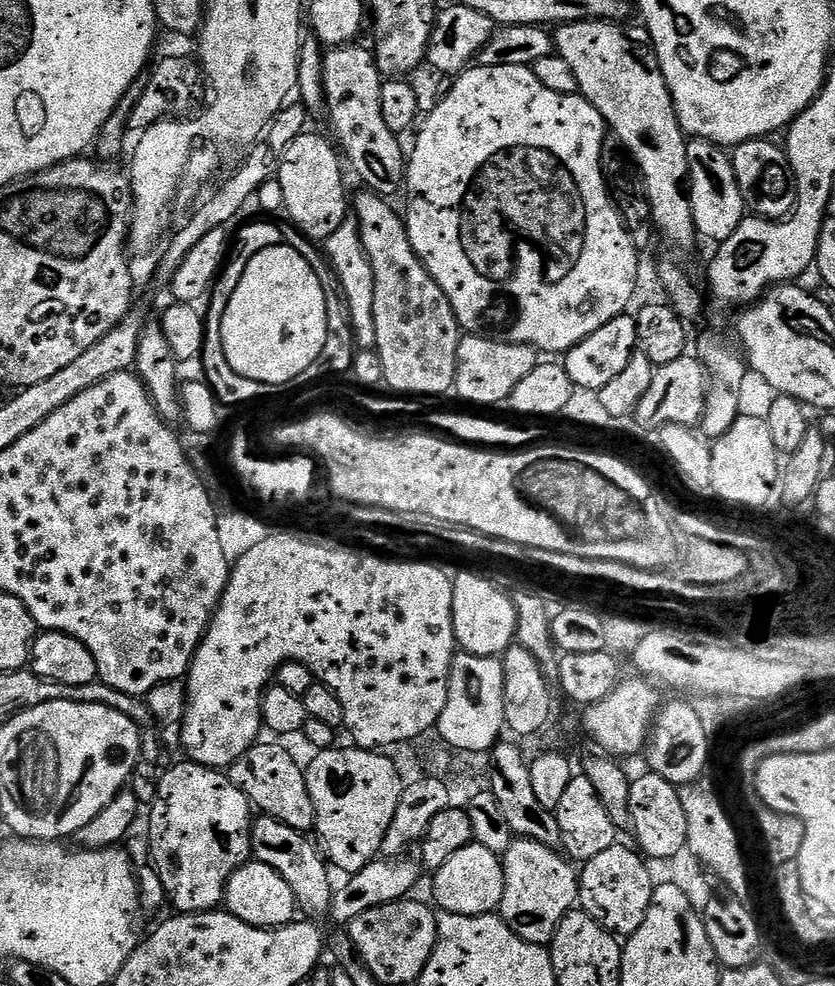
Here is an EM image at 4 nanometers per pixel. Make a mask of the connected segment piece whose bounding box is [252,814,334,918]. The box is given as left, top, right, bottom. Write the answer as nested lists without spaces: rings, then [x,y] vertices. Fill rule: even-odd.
[[[260,814],[253,819],[252,856],[255,863],[270,866],[270,870],[278,870],[278,874],[282,874],[282,878],[286,878],[290,890],[294,890],[296,907],[305,917],[327,917],[332,910],[334,883],[332,884],[331,874],[333,875],[333,873],[330,871],[321,849],[315,843],[312,845],[308,839],[309,837],[305,833],[286,826],[286,822],[278,822],[278,818]]]

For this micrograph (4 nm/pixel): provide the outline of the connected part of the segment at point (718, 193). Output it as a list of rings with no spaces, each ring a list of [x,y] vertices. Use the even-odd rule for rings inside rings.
[[[693,139],[688,145],[688,179],[690,185],[690,199],[692,201],[692,213],[694,214],[694,226],[701,237],[704,236],[713,242],[719,242],[730,238],[734,230],[744,221],[746,205],[742,198],[742,190],[738,186],[738,178],[734,174],[731,155],[721,145],[712,144],[709,140]]]

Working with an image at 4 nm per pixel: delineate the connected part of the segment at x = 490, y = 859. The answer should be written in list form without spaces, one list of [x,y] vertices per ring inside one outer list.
[[[475,842],[462,846],[462,850],[451,856],[446,866],[439,868],[431,879],[432,896],[437,904],[435,907],[443,913],[487,916],[495,913],[502,902],[504,865],[501,857]]]

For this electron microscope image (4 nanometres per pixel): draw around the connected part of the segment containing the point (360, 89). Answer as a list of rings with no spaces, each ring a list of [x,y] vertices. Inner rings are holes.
[[[356,42],[344,44],[340,48],[328,48],[323,53],[324,103],[332,123],[331,135],[342,149],[347,163],[349,160],[353,170],[360,175],[363,187],[392,198],[406,184],[406,148],[400,145],[401,137],[386,126],[386,118],[382,118],[382,73],[373,49],[359,48],[358,45]]]

